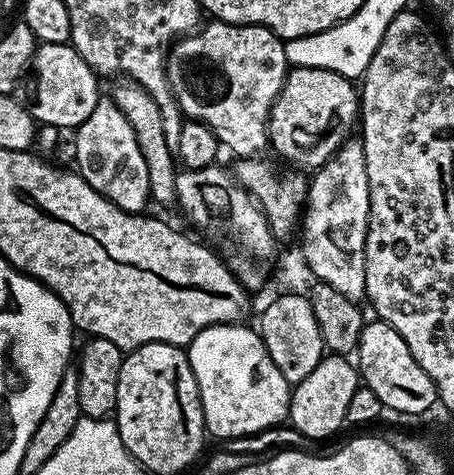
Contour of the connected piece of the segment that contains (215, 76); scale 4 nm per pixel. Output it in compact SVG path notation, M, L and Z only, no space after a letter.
M210 20L210 23L208 22L209 21L201 28L195 30L194 33L177 39L174 45L170 47L166 55L166 79L172 88L174 98L178 102L178 107L182 109L182 113L187 119L202 122L205 126L209 126L210 129L214 131L216 137L218 137L219 143L221 143L225 149L227 146L227 148L235 154L235 159L245 160L247 158L258 158L259 155L261 155L261 150L264 148L267 149L270 109L286 79L286 71L288 69L286 42L279 38L277 34L273 34L267 26L237 26L235 22L220 22L217 20Z

